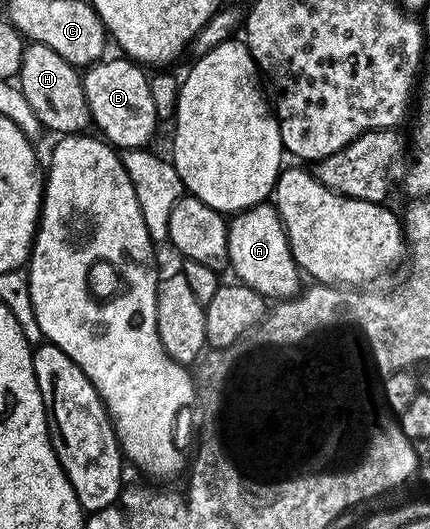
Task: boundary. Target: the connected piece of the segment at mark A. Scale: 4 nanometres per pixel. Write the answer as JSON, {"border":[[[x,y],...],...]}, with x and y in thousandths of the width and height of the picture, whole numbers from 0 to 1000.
{"border":[[[635,382],[598,384],[591,391],[579,391],[572,399],[551,401],[530,422],[530,486],[535,488],[533,510],[547,512],[551,526],[570,535],[574,543],[595,546],[621,567],[653,569],[667,561],[681,561],[705,548],[705,514],[684,490],[684,480],[674,469],[674,457],[665,446],[665,435],[656,423],[656,412],[647,393]]]}

